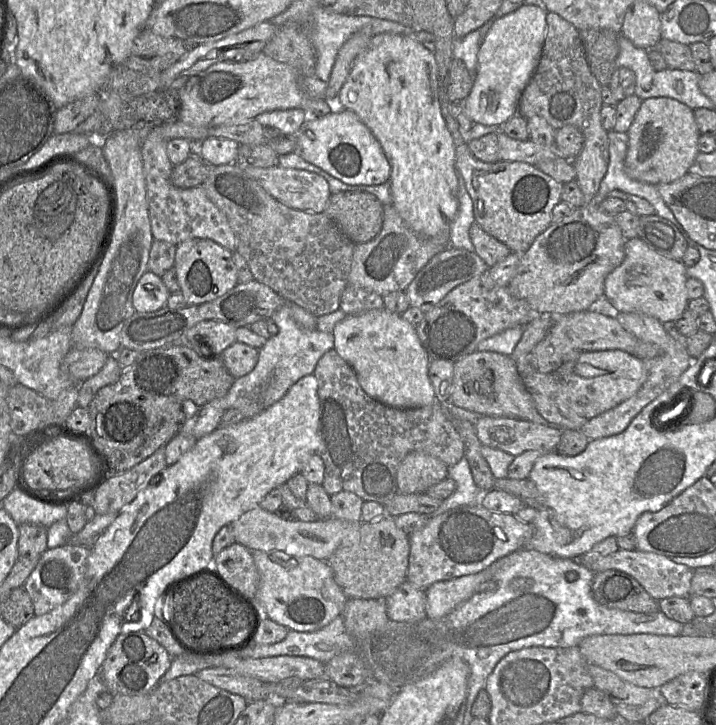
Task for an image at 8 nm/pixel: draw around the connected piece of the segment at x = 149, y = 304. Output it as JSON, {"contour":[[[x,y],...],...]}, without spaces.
{"contour":[[[147,271],[134,289],[132,303],[138,313],[155,312],[166,306],[170,295],[161,277]]]}

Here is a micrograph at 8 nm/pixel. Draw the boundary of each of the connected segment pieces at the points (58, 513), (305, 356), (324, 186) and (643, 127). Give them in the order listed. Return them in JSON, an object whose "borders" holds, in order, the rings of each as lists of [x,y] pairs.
{"borders":[[[[14,489],[3,500],[3,508],[17,524],[35,524],[46,528],[64,519],[68,505],[53,506],[30,498],[23,490]]],[[[286,303],[271,318],[278,327],[278,333],[271,335],[262,348],[255,368],[248,374],[235,380],[224,396],[223,409],[235,408],[241,411],[245,419],[255,416],[280,400],[300,378],[314,374],[319,359],[334,349],[332,333],[305,330],[297,326],[291,316],[290,306]]],[[[280,166],[242,169],[278,201],[300,211],[323,212],[331,196],[328,182],[313,172]]],[[[668,97],[642,100],[626,136],[628,147],[624,161],[625,173],[632,179],[652,185],[670,183],[687,174],[699,153],[700,133],[694,111]]]]}

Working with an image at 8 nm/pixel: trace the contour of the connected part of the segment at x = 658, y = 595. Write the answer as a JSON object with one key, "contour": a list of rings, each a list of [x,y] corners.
{"contour":[[[619,548],[612,554],[599,557],[590,565],[590,570],[594,573],[610,569],[631,575],[657,601],[670,597],[689,597],[693,570],[686,565],[677,564],[666,556],[637,549],[623,550]]]}

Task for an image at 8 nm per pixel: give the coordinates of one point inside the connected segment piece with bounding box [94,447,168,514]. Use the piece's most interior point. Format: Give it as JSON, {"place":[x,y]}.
{"place":[119,489]}

